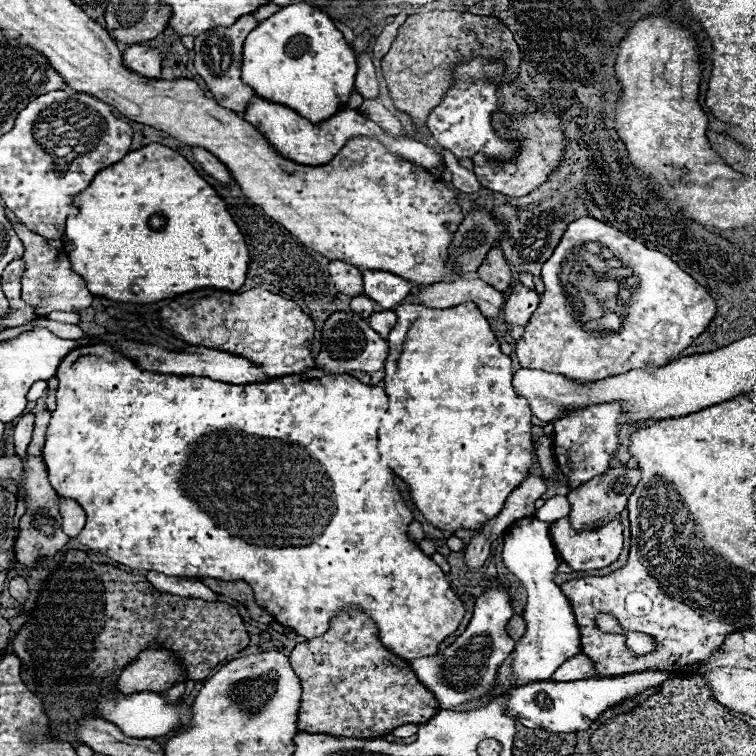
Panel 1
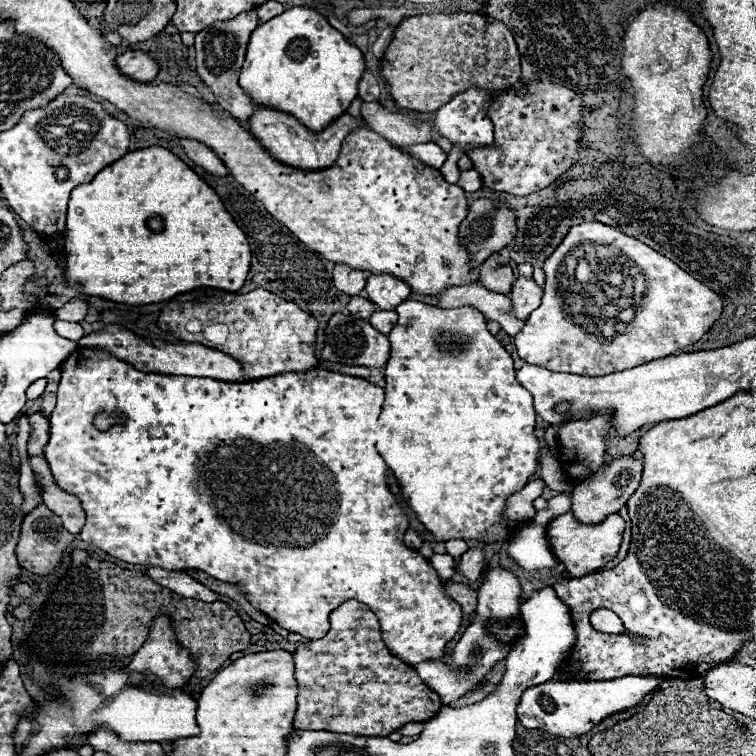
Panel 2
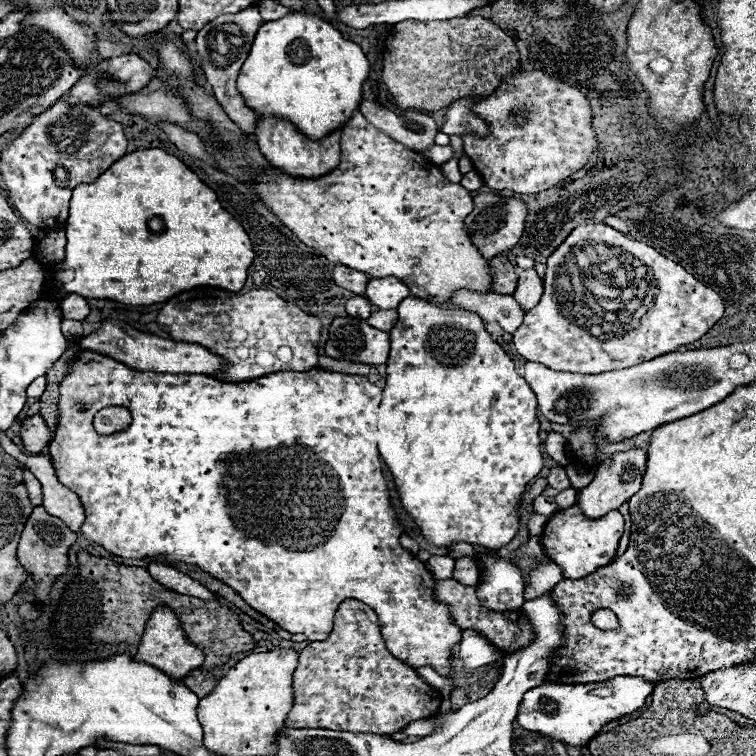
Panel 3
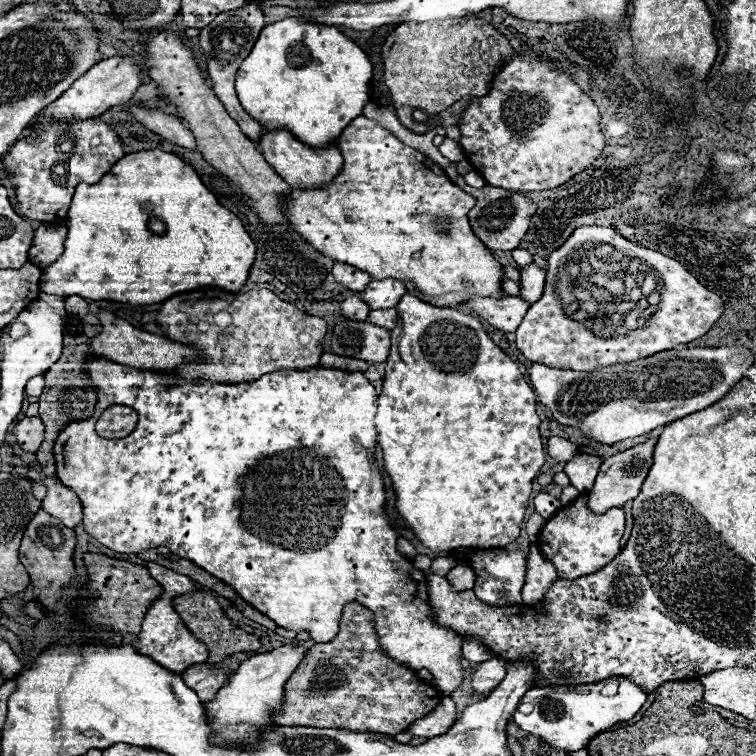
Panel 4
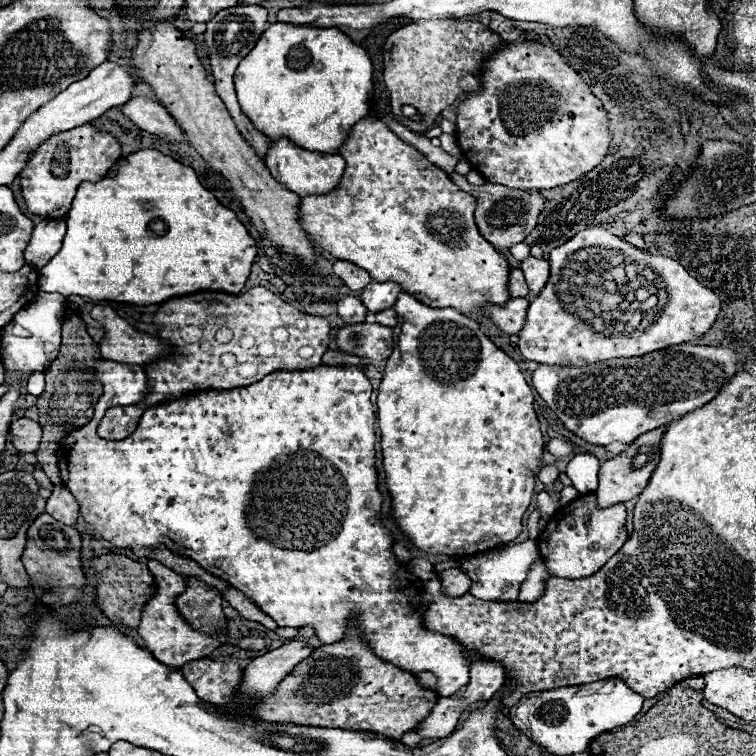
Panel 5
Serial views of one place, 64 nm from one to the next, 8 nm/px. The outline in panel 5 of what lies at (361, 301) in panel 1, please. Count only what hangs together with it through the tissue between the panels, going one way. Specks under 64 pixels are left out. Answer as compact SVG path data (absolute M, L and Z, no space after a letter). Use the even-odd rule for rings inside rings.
M346 296L338 302L338 314L342 316L342 320L346 324L356 324L356 322L366 322L366 306L354 298L354 296Z

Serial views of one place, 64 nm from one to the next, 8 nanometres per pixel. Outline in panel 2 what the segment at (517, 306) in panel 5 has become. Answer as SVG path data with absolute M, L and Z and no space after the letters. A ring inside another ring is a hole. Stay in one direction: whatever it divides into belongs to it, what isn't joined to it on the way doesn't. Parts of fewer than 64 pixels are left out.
M480 282L462 284L462 286L448 286L438 296L430 296L434 300L434 306L438 308L460 308L460 306L474 306L478 308L484 318L496 320L510 336L516 336L524 322L518 318L512 318L510 314L510 298L506 294L498 294L482 286Z

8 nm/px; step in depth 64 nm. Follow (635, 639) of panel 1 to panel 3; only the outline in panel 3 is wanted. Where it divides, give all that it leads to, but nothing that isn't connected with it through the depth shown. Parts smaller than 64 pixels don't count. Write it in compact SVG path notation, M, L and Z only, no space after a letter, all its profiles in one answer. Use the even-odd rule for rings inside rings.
M601 609L594 612L592 623L602 630L613 630L619 625L618 618L609 609Z

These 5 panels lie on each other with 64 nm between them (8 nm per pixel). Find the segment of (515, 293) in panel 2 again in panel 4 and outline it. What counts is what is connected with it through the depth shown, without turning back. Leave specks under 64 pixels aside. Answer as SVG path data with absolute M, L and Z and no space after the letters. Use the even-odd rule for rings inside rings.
M534 262L530 266L524 266L520 268L520 298L526 300L528 304L534 304L542 290L544 290L544 276L546 276L546 270L538 268Z

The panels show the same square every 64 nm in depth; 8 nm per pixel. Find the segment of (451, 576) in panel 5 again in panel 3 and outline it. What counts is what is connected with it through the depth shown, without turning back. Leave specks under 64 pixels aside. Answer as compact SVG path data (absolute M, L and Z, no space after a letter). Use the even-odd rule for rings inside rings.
M464 556L456 560L456 570L454 570L454 580L458 580L464 586L476 586L478 584L478 560L476 556Z

